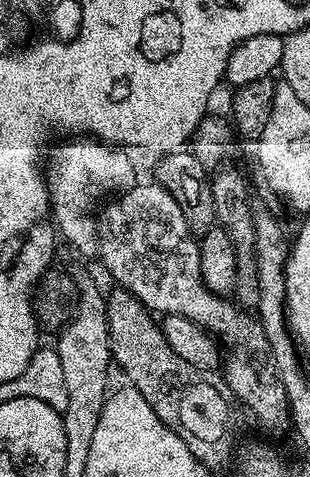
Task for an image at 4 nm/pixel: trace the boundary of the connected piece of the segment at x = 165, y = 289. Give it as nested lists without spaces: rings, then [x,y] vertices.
[[[155,182],[147,183],[137,183],[135,188],[119,193],[115,199],[103,205],[96,221],[98,260],[104,263],[105,270],[116,279],[115,283],[125,292],[135,296],[145,309],[153,308],[154,311],[160,312],[159,314],[175,314],[182,318],[190,318],[190,322],[211,332],[226,349],[226,355],[222,360],[222,375],[233,397],[239,403],[241,400],[252,411],[253,418],[270,435],[282,435],[284,431],[289,431],[292,412],[288,409],[286,390],[276,373],[276,364],[272,361],[266,330],[251,311],[241,308],[231,299],[216,295],[204,285],[200,274],[200,245],[197,237],[192,235],[190,226],[186,226],[186,218],[182,218],[182,209],[163,186]]]

